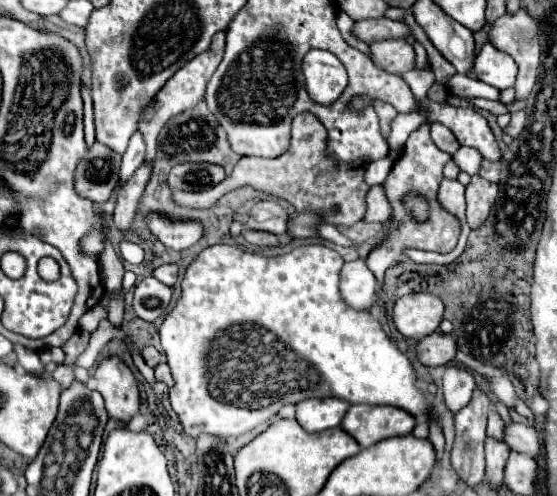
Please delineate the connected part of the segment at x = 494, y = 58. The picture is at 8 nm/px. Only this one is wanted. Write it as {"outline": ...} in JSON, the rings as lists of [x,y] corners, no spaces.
{"outline":[[[487,42],[475,58],[475,74],[481,82],[505,90],[515,84],[517,66],[509,54],[497,50],[491,42]]]}

